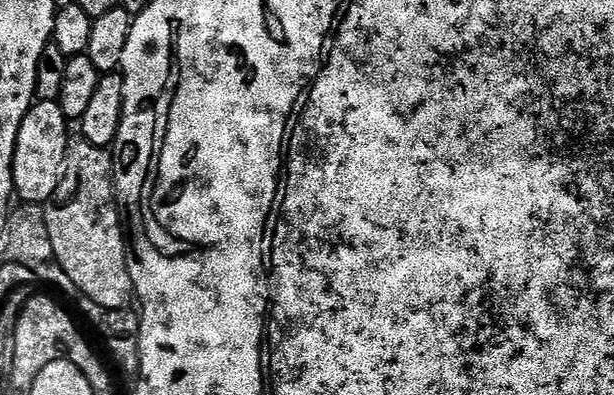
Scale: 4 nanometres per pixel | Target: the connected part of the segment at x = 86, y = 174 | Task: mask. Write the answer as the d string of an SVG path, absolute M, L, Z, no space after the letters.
M82 136L67 139L67 159L63 161L63 175L59 177L53 196L43 206L49 240L53 244L55 260L63 269L63 277L72 282L82 297L93 300L106 310L121 310L132 305L135 286L127 271L129 246L125 241L125 226L121 221L121 207L115 200L113 185L113 154L110 149L89 144Z

